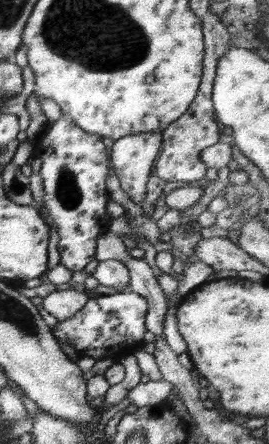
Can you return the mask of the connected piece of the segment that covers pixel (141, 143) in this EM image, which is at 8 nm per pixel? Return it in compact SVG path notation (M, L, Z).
M143 132L116 140L111 148L110 168L120 180L121 190L131 202L141 205L147 192L149 173L161 150L161 132Z

